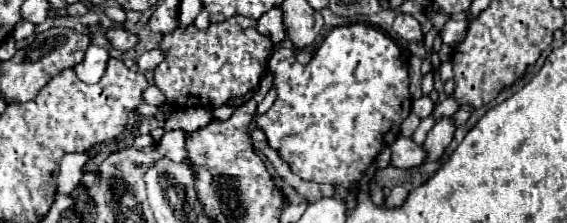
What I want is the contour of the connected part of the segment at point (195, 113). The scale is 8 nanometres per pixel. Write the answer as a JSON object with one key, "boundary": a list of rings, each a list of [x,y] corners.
{"boundary":[[[198,107],[198,109],[182,109],[182,111],[176,111],[168,117],[166,125],[154,129],[150,135],[154,139],[152,143],[152,149],[156,149],[158,141],[168,133],[168,131],[184,131],[184,133],[192,133],[204,125],[208,125],[212,121],[212,111],[210,109],[204,109],[204,107]]]}

